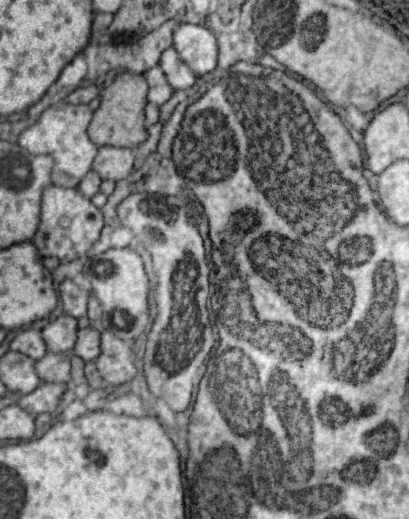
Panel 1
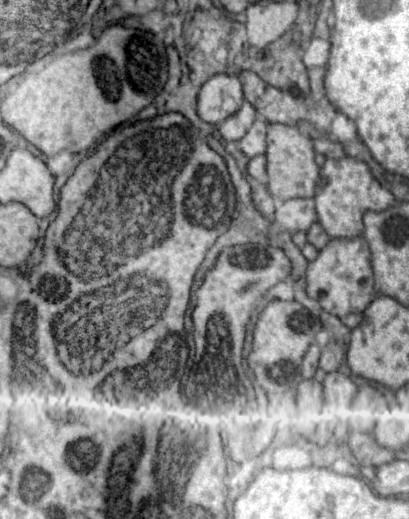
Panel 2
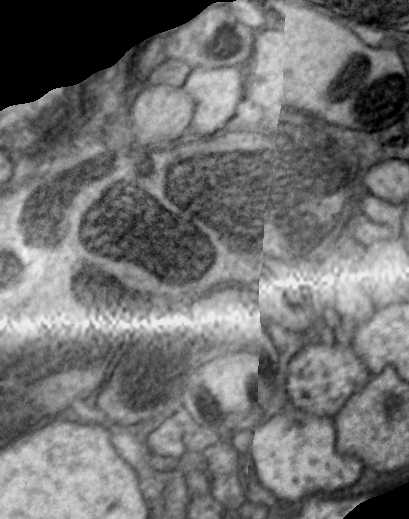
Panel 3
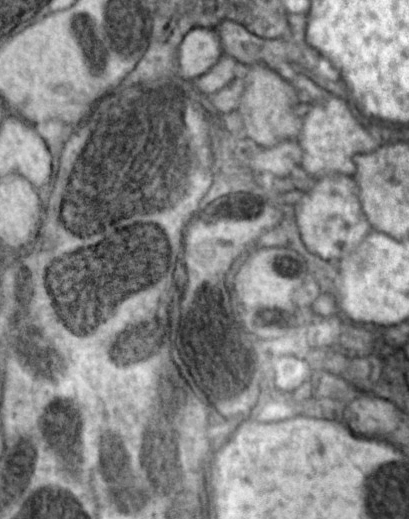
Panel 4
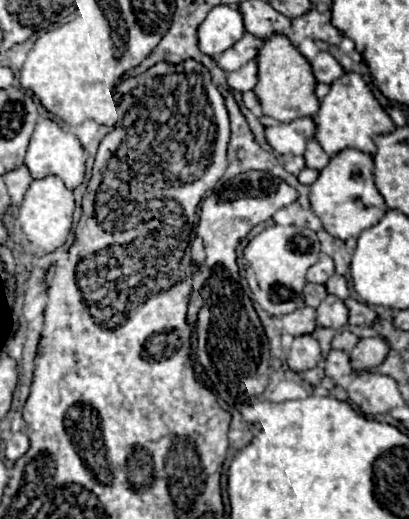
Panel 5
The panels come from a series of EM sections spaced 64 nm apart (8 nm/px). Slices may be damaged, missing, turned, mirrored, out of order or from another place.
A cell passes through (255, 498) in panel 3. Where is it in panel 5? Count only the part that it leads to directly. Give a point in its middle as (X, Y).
(408, 320)

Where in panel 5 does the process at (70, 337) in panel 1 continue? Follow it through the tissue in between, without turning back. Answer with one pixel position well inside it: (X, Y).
(333, 313)

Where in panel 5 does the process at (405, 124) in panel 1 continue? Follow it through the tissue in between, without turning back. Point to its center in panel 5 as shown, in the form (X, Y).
(52, 151)

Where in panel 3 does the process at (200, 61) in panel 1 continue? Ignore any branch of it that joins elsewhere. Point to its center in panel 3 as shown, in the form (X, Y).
(395, 182)

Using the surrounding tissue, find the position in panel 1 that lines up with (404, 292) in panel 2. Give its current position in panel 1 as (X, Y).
(6, 233)

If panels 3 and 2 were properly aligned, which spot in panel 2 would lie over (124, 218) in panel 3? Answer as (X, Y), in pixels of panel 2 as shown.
(82, 328)

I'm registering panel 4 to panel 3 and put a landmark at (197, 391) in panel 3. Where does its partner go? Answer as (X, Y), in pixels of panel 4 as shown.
(262, 320)

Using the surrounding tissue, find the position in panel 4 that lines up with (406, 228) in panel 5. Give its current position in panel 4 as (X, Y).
(387, 245)

